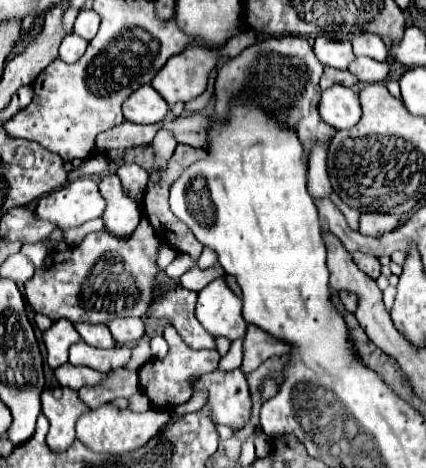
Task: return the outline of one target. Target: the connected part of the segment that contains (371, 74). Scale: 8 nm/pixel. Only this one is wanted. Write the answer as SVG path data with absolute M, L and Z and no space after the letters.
M357 57L351 65L349 71L363 83L379 83L387 79L389 65L383 61L373 61L371 57Z

